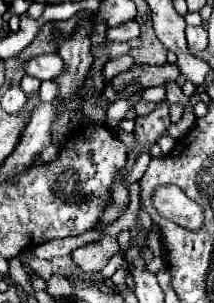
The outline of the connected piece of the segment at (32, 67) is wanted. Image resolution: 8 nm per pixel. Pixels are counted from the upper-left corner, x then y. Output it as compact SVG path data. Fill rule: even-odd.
M41 54L27 62L25 72L37 76L39 80L55 80L65 72L65 62L59 54Z

